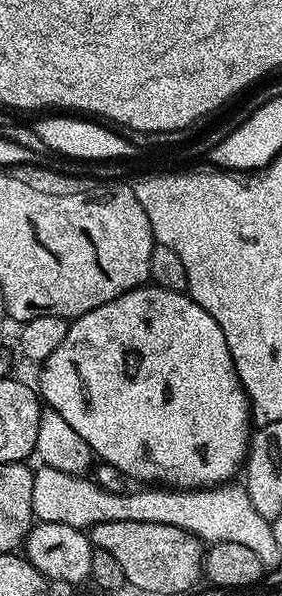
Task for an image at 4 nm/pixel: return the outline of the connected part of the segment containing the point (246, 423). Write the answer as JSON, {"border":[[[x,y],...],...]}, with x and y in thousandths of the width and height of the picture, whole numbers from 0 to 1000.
{"border":[[[553,478],[486,482],[472,488],[436,492],[379,512],[351,512],[323,518],[323,525],[294,525],[277,535],[255,537],[238,552],[238,565],[223,565],[223,579],[167,599],[160,609],[142,611],[145,649],[138,663],[167,678],[170,688],[209,693],[294,740],[326,753],[333,765],[358,777],[422,787],[447,805],[489,804],[500,814],[567,814],[585,820],[695,820],[702,817],[762,817],[816,809],[826,795],[844,795],[865,779],[883,755],[890,735],[890,685],[883,668],[869,664],[862,646],[840,631],[840,621],[819,599],[819,586],[805,586],[805,565],[791,565],[791,552],[777,552],[762,532],[734,525],[688,505],[667,492],[649,488],[596,488]]]}

